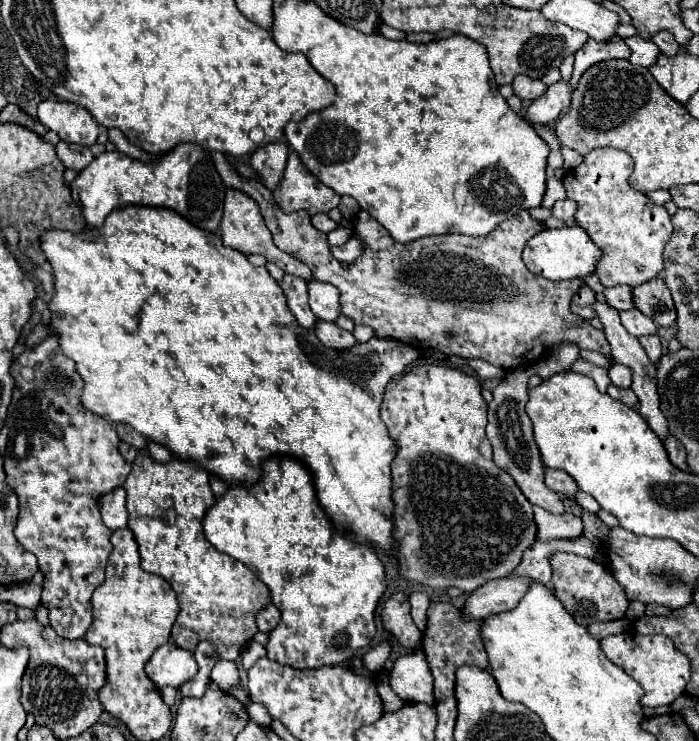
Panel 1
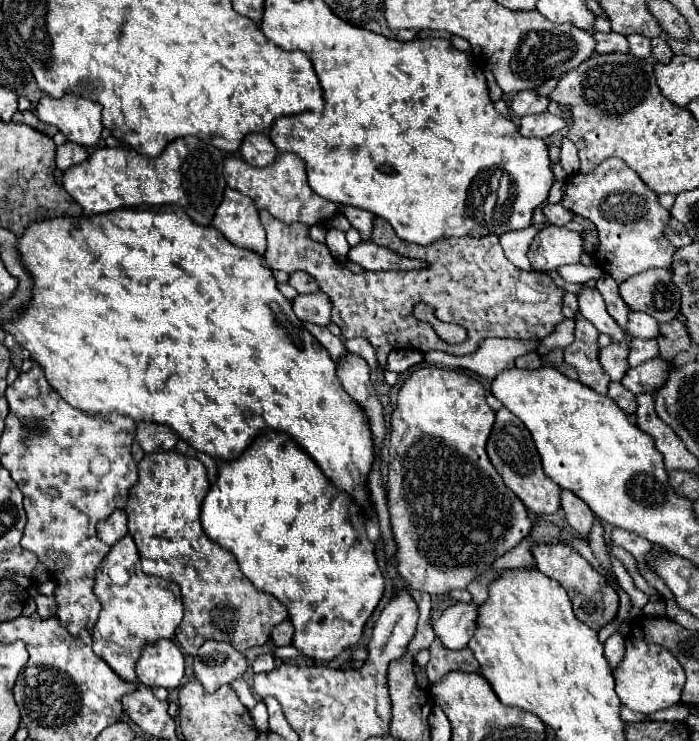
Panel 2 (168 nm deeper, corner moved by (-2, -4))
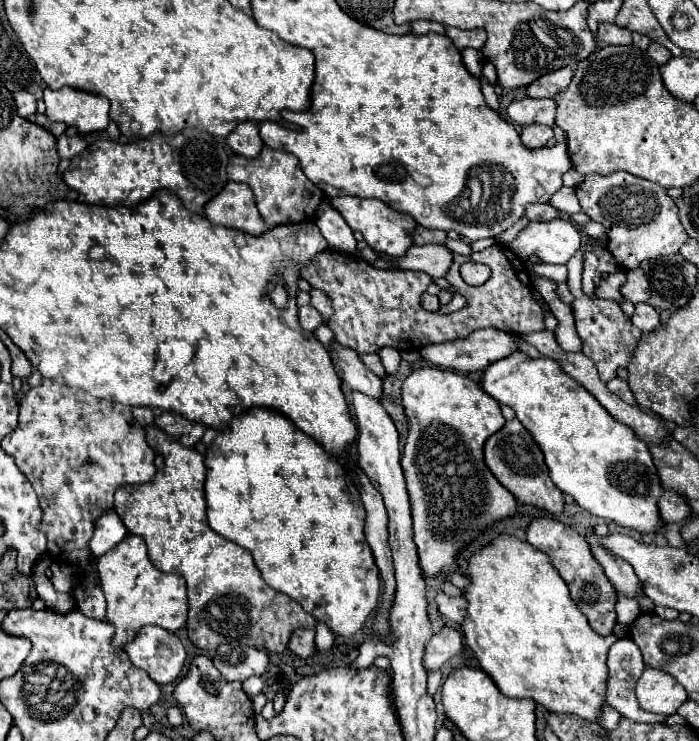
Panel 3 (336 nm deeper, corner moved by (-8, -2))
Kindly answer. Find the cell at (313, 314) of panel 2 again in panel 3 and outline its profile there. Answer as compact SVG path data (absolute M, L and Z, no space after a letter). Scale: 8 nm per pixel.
M310 304L300 308L300 326L302 326L304 330L314 332L322 322L324 322L324 318L322 318L322 316L318 314L318 310L316 310L316 308L312 308Z

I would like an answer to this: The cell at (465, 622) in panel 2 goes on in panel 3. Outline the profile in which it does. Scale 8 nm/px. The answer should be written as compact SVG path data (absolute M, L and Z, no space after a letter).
M446 626L438 634L434 634L434 638L426 646L426 656L424 656L426 670L436 670L448 658L460 654L462 648L464 648L462 640L464 640L462 630L460 628L452 628L452 626Z

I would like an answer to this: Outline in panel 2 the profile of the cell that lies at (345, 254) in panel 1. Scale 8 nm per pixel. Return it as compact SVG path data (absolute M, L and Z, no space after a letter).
M360 242L358 246L350 248L348 260L360 264L366 270L422 270L422 268L428 268L424 260L398 256L396 252L384 246L378 246L374 242Z

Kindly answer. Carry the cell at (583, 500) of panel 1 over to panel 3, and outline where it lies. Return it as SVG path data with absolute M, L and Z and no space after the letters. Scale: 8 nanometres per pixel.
M631 638L619 639L610 646L608 650L608 670L610 670L610 676L608 676L608 690L606 690L606 704L614 706L622 716L634 720L634 722L666 722L666 714L658 716L658 714L650 714L650 712L644 712L638 702L636 702L636 694L634 694L634 682L640 678L642 670L644 670L644 660L642 660L642 654L638 650L638 646L633 642Z

